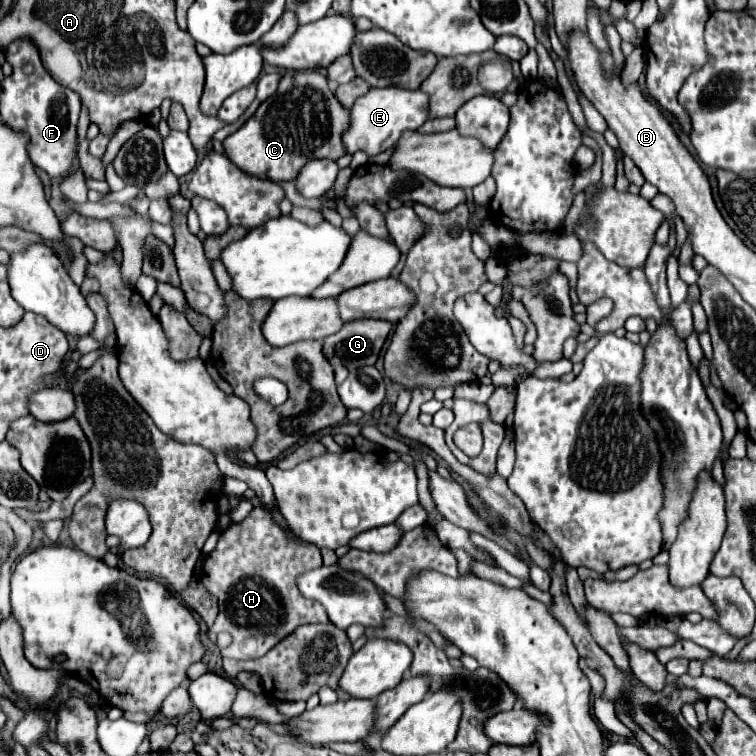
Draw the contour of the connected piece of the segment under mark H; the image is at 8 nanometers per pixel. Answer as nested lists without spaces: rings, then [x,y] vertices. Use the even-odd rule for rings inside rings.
[[[258,505],[254,511],[238,525],[222,531],[216,549],[204,559],[202,583],[210,595],[218,599],[218,619],[212,631],[228,631],[232,635],[230,647],[222,649],[222,657],[230,659],[256,659],[266,655],[280,639],[286,639],[296,627],[308,623],[328,623],[324,607],[316,601],[304,599],[296,587],[296,575],[306,569],[316,569],[322,565],[322,555],[314,545],[292,541],[286,531],[276,523],[270,509]]]

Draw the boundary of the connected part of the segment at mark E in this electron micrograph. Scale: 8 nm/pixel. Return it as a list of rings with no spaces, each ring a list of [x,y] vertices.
[[[384,87],[384,89],[370,89],[366,95],[356,99],[354,107],[350,109],[352,123],[350,129],[344,133],[344,145],[348,153],[366,151],[368,155],[378,155],[392,147],[404,131],[416,131],[428,119],[428,103],[430,97],[416,89],[402,89],[402,87]]]

